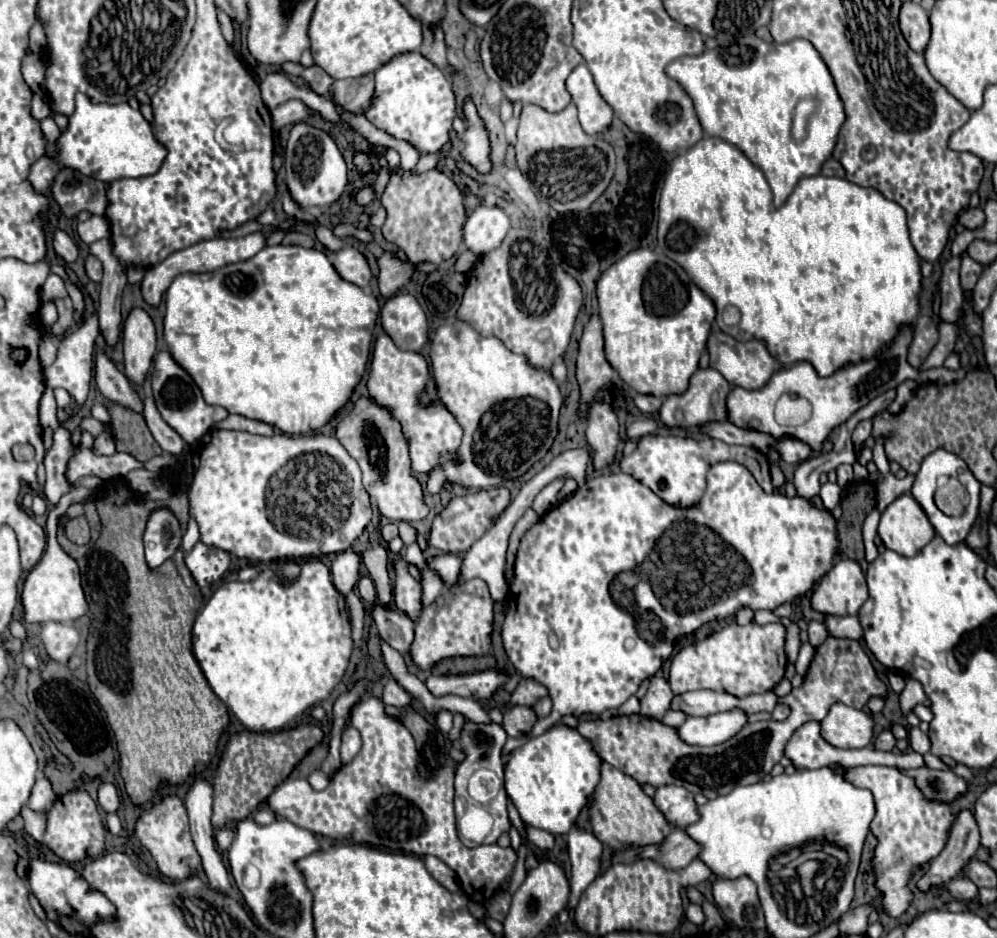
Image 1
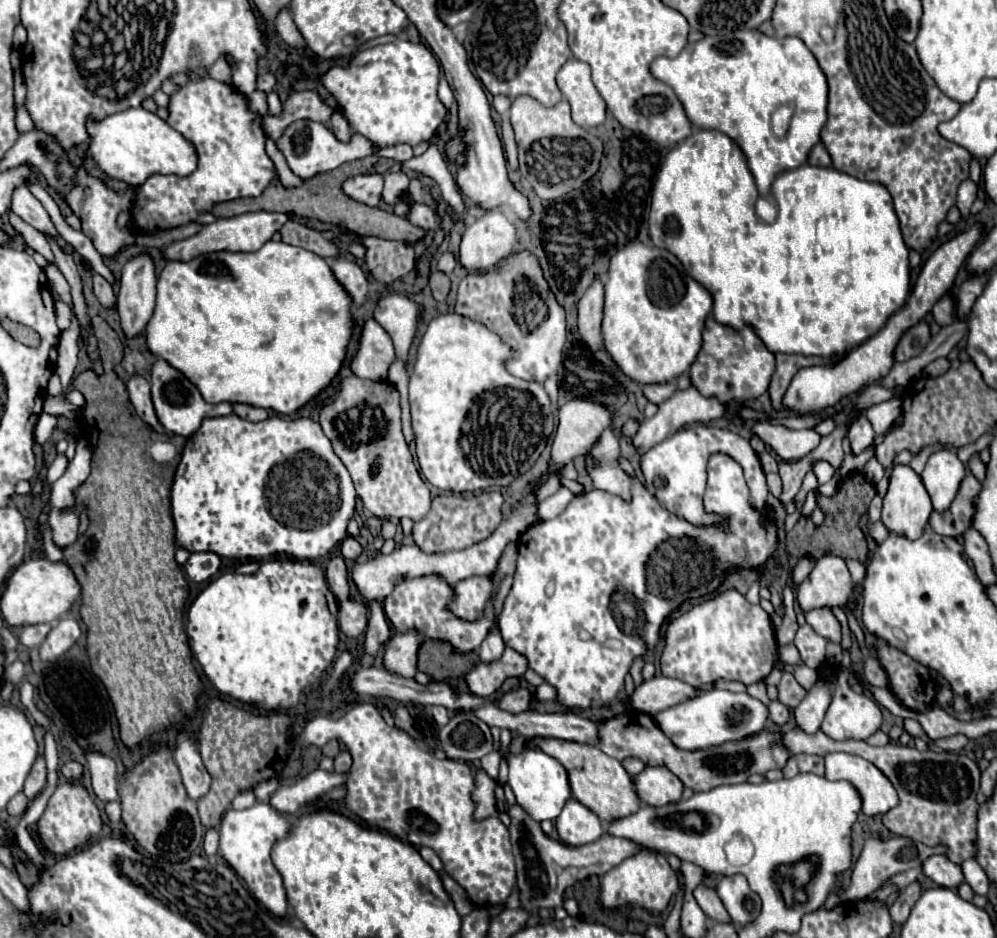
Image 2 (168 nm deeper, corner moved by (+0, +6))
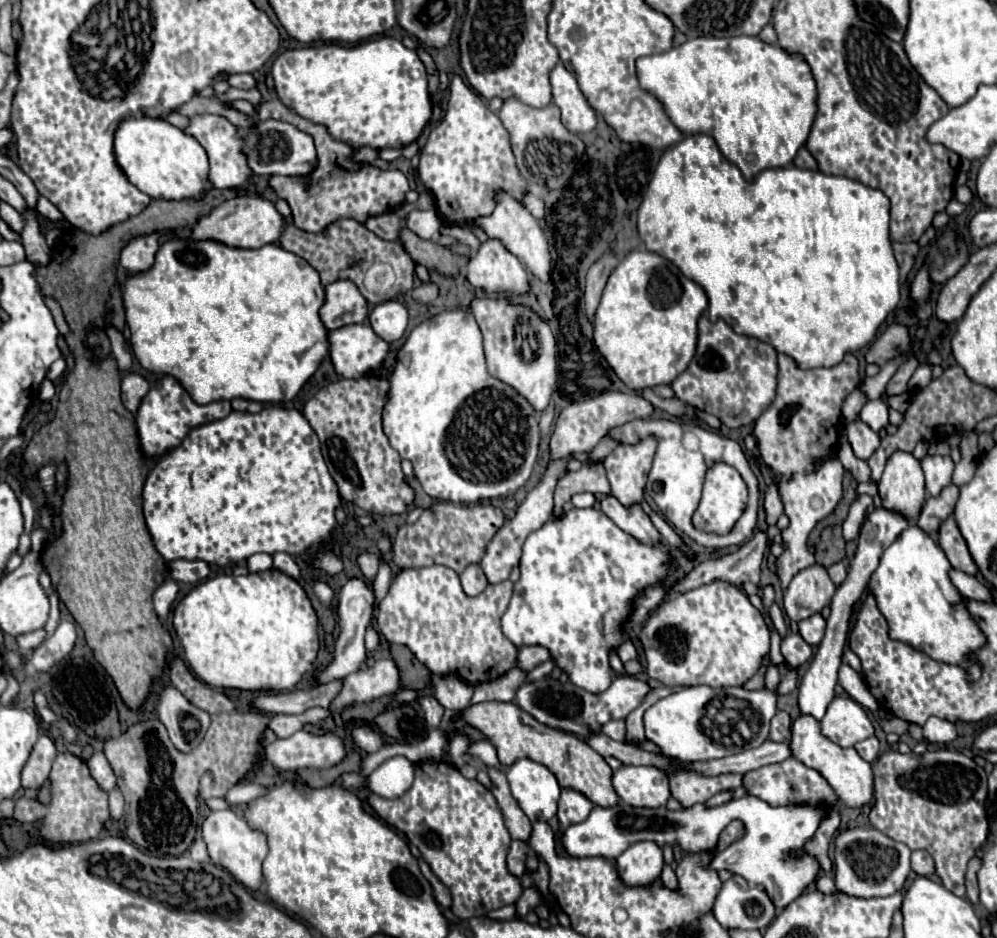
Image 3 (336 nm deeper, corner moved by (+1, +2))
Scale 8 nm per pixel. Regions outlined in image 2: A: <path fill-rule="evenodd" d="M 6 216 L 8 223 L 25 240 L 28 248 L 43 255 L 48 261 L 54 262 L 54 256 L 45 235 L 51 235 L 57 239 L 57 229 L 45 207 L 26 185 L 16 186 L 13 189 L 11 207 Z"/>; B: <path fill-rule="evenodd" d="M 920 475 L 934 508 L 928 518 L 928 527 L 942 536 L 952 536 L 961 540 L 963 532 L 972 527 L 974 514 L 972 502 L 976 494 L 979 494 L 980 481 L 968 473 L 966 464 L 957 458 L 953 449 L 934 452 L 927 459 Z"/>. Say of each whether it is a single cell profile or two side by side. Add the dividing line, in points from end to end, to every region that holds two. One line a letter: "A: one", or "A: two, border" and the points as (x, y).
A: two, border (10, 208), (27, 222), (44, 235)
B: two, border (967, 472), (960, 480), (956, 494), (947, 508), (944, 510), (934, 509)

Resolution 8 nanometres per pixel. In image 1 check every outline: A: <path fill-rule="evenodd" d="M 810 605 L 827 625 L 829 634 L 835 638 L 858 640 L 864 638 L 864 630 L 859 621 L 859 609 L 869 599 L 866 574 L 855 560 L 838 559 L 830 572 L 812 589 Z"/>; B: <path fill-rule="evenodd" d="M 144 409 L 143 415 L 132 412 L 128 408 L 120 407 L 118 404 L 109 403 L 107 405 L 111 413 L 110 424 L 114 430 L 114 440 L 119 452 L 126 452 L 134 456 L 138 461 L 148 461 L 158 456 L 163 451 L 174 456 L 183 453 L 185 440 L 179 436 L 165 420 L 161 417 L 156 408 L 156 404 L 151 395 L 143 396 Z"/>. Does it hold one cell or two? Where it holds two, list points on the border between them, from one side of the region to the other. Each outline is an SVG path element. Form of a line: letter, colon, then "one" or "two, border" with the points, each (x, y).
A: two, border (857, 615), (825, 614), (822, 617)
B: two, border (142, 415), (148, 430), (162, 451)

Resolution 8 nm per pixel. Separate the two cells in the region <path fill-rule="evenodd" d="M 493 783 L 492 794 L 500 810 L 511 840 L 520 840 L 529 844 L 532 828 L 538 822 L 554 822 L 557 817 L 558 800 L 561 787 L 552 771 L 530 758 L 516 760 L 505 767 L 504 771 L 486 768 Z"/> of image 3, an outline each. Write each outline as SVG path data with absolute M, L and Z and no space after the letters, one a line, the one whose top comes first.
M522 758L505 767L504 773L512 796L533 824L556 820L561 787L547 766Z
M493 767L486 769L493 783L492 794L502 811L502 817L511 840L520 840L529 844L534 824L526 817L526 814L523 814L518 801L515 801L512 796L504 771L498 771Z

